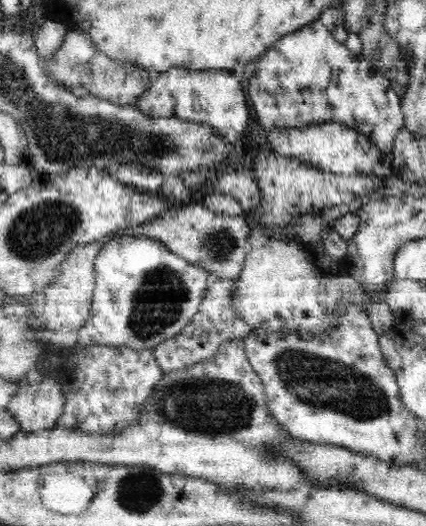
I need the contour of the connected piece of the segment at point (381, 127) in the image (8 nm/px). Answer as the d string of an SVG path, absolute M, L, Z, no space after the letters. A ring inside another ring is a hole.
M319 20L281 37L259 57L247 89L262 129L269 132L275 128L295 129L334 121L355 128L371 140L373 147L390 156L395 136L404 128L401 101L391 89L391 82L372 63L337 41Z

